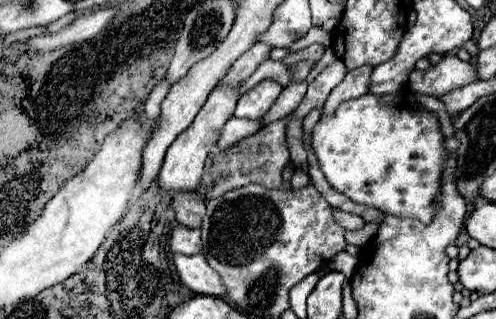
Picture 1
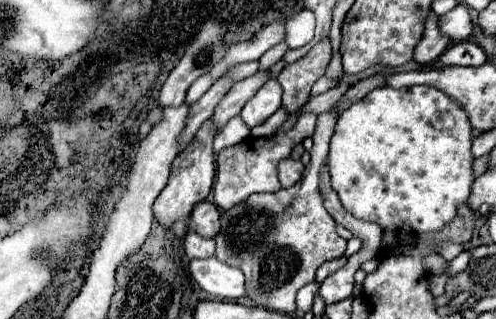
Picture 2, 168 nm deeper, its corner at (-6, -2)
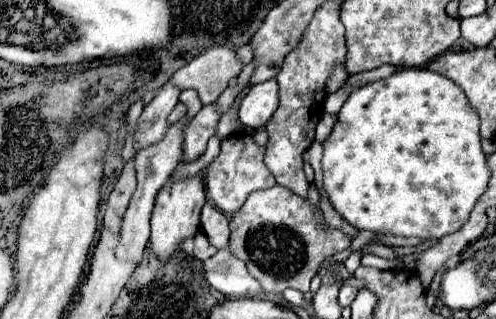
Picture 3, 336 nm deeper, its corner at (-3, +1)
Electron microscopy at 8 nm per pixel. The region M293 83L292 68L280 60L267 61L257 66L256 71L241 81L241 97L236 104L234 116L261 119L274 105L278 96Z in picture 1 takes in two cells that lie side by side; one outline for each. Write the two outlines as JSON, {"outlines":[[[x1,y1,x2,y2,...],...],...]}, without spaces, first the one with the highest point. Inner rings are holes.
{"outlines":[[[268,58,267,61,257,66,256,71,248,79,241,81,241,94,248,92,259,81,263,81,264,79,272,79,282,85,282,88,287,87,287,85,293,83,292,68,280,60]],[[272,79,259,81,248,92,241,94,235,107,234,116,249,119,263,118,282,91,282,85]]]}

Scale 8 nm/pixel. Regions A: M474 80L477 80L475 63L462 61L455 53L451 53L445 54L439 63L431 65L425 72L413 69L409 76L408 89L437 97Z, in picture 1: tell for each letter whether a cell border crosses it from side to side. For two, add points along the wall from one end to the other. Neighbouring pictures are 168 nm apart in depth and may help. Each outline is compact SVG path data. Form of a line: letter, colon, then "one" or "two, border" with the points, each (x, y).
A: one

